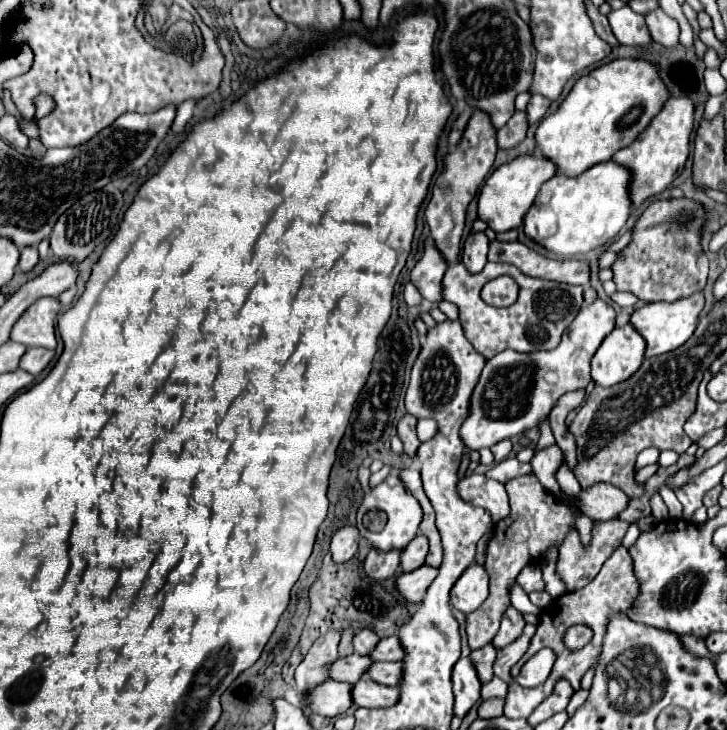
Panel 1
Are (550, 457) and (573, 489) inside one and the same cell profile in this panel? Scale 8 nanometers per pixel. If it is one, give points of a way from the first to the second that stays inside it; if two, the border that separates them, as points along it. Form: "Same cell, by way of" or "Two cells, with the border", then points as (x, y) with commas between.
Two cells, with the border (562, 491), (559, 482), (557, 482), (556, 475), (559, 471), (559, 468), (561, 467), (561, 464), (564, 463)

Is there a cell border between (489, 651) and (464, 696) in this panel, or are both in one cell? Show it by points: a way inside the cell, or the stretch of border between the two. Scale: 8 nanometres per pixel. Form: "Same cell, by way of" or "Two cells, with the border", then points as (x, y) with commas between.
Two cells, with the border (469, 657), (470, 661), (474, 664), (474, 669), (477, 671), (477, 676), (479, 677), (479, 680), (482, 682), (482, 685)

